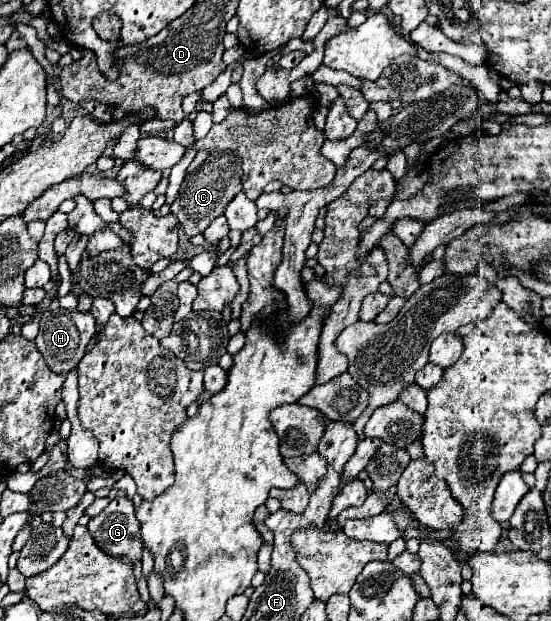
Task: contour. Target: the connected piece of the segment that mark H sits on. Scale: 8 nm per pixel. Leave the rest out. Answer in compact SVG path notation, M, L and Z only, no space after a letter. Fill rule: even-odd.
M57 308L57 310L47 310L41 316L41 328L35 338L35 344L37 344L37 350L43 354L45 362L49 364L49 368L53 368L53 372L67 374L85 356L85 346L89 344L93 334L95 334L95 318L91 316L91 312L83 314L77 310Z

